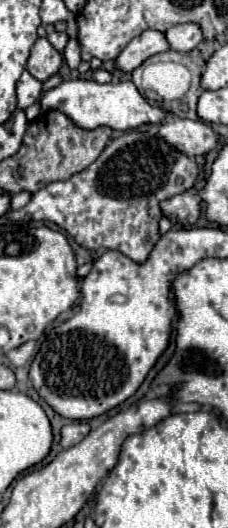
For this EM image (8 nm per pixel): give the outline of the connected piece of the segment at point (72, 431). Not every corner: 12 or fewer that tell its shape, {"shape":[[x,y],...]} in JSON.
{"shape":[[68,423],[60,431],[62,449],[76,445],[88,433],[88,423]]}

